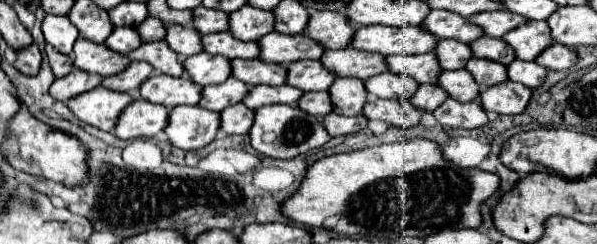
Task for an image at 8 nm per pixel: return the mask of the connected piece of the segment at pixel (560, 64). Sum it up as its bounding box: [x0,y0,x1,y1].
[536,43,578,71]

